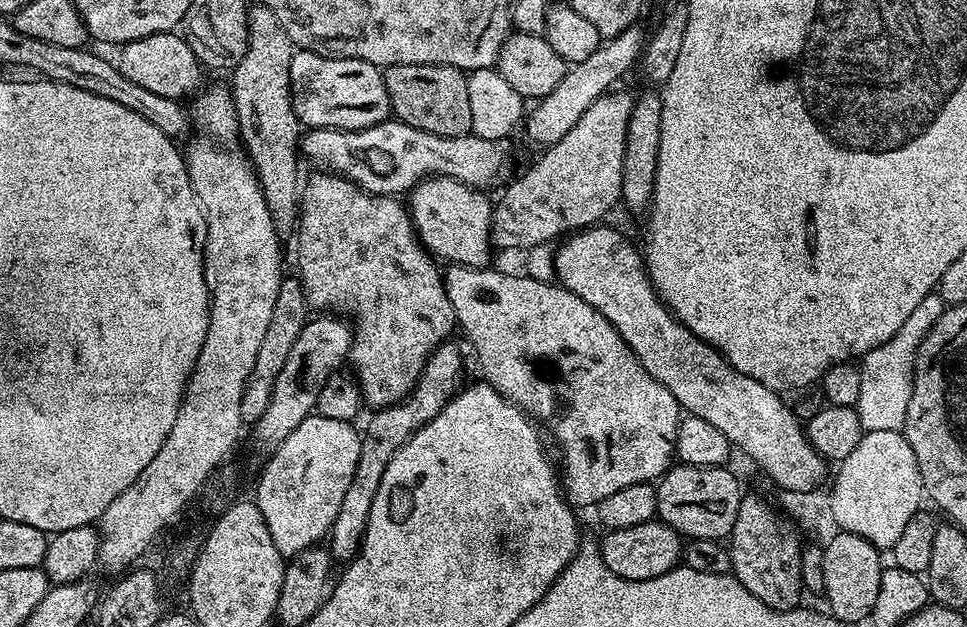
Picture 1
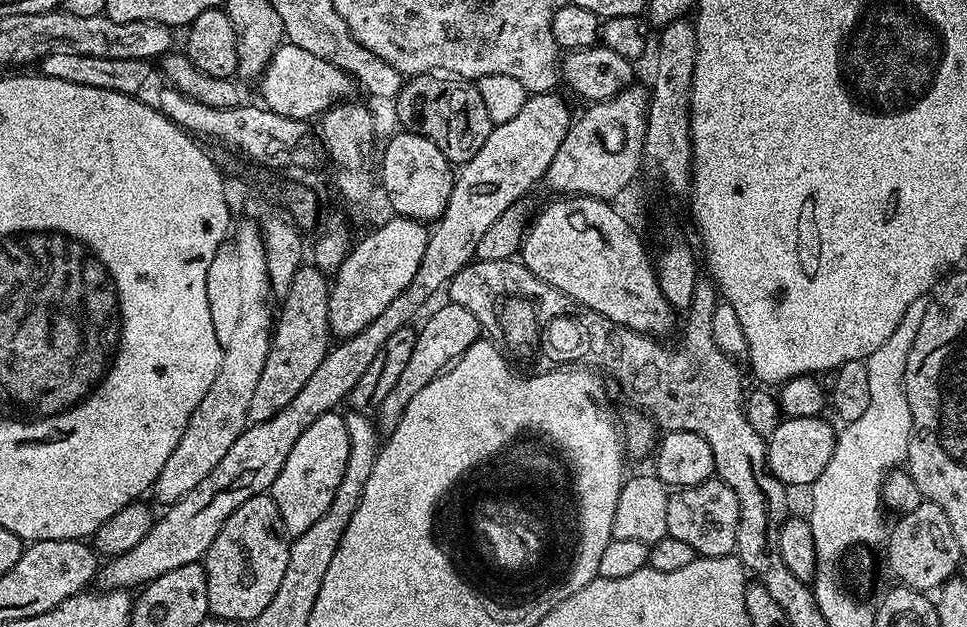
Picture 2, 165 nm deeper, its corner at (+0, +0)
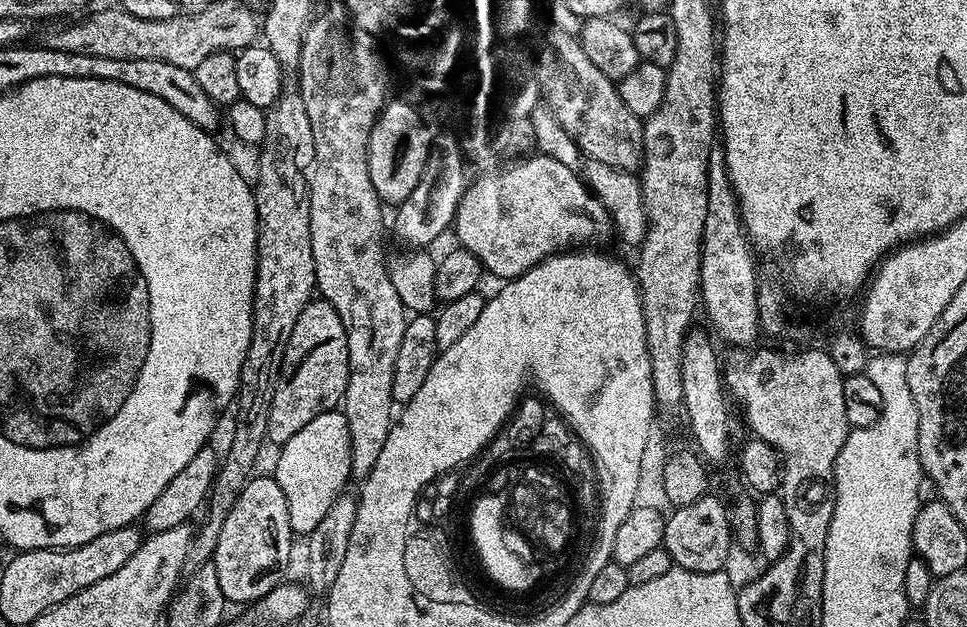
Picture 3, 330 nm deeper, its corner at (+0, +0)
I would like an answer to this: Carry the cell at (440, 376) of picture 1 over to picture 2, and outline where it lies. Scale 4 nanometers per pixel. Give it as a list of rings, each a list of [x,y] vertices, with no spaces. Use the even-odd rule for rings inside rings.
[[[444,302],[441,308],[436,308],[428,316],[428,321],[424,325],[419,325],[414,342],[414,354],[410,354],[410,362],[406,362],[406,370],[402,370],[398,382],[394,382],[394,388],[390,394],[386,394],[374,420],[381,433],[387,434],[395,430],[410,398],[422,390],[435,376],[440,375],[445,368],[460,359],[463,352],[470,346],[474,346],[476,340],[481,339],[482,325],[478,318],[474,316],[465,306]]]

